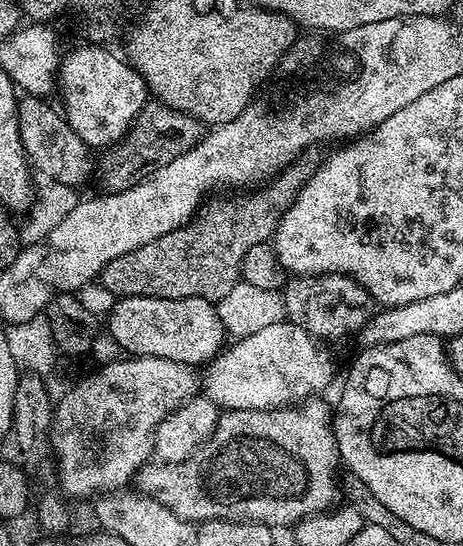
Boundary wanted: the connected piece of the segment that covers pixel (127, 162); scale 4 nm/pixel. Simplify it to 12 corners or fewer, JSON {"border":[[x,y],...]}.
{"border":[[146,102],[104,152],[101,183],[125,191],[200,141],[202,124]]}

